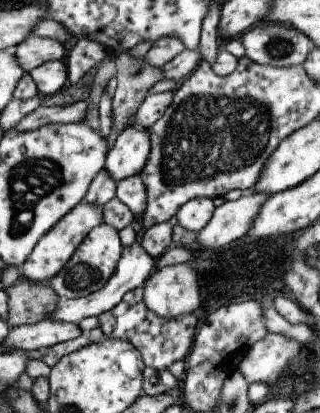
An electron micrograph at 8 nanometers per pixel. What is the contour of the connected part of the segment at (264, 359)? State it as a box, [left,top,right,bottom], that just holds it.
[237,333,300,385]

